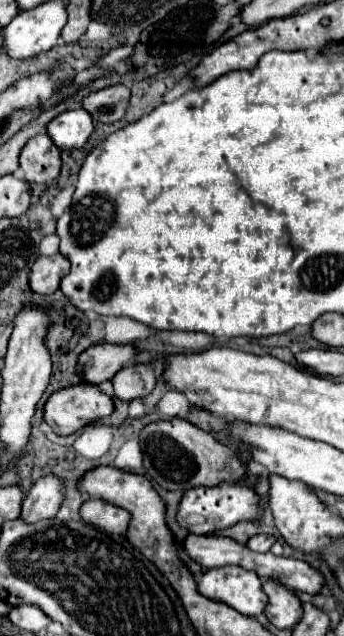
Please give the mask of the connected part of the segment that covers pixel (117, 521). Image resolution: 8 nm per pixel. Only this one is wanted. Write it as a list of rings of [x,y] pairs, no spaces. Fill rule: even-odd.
[[[89,499],[81,507],[81,519],[105,529],[107,533],[119,533],[119,535],[123,533],[125,535],[131,515],[125,509],[111,505],[103,499]]]

